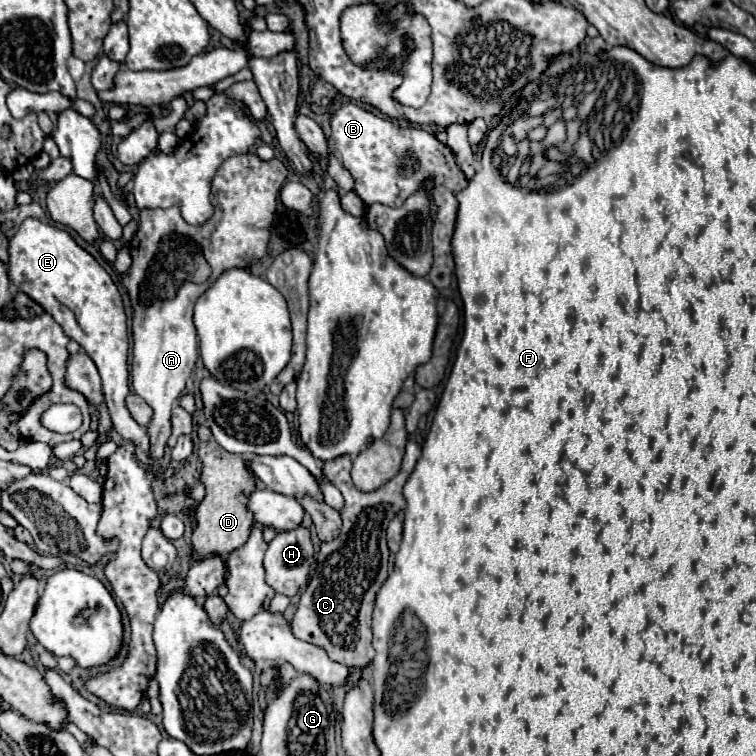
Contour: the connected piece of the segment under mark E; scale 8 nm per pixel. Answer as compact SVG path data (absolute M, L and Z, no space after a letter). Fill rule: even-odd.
M36 218L24 220L20 230L10 238L8 256L8 278L16 292L28 294L34 302L38 302L38 294L48 296L50 292L60 304L68 308L68 336L86 350L102 376L104 400L114 430L122 436L124 442L130 442L134 446L136 458L144 466L152 466L148 432L130 416L126 408L126 396L130 394L126 368L126 314L120 292L108 272L86 250L82 250L66 230L44 224Z

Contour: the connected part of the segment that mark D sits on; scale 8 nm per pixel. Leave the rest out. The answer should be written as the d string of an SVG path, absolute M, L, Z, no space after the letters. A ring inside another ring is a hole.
M208 426L198 428L200 438L200 460L202 460L202 484L206 486L206 498L200 502L196 510L198 528L192 534L194 550L200 556L210 554L228 554L240 548L254 526L254 514L248 510L248 496L258 488L258 478L250 472L248 462L240 454L226 452L212 436Z

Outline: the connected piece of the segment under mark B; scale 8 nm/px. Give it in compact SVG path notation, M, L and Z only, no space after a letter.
M344 104L332 114L332 140L336 154L340 156L344 168L354 178L354 190L366 206L380 202L384 206L398 208L402 200L416 194L430 182L428 192L432 192L432 202L436 206L434 232L432 232L432 252L434 262L428 274L430 282L440 290L450 286L454 260L450 254L450 238L454 232L458 202L452 198L458 190L466 186L464 172L456 164L456 158L448 146L436 140L436 136L420 126L402 128L392 118L372 114L358 104Z

